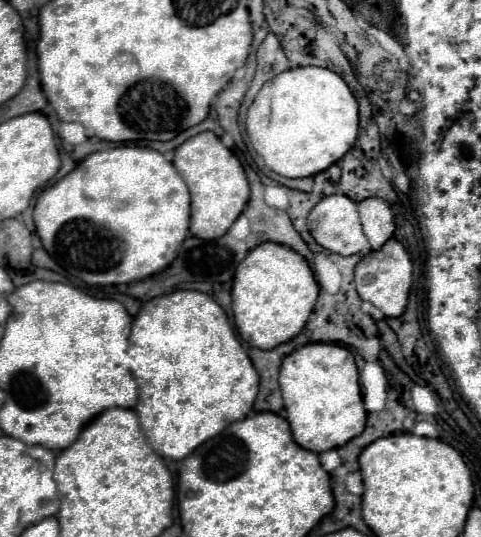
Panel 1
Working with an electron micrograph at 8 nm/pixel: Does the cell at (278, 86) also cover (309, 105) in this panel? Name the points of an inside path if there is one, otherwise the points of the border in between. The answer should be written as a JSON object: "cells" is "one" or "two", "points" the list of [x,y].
{"cells":"one","points":[[285,86]]}

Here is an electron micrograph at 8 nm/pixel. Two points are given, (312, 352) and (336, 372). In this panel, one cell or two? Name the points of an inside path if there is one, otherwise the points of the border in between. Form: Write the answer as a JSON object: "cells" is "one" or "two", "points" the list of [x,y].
{"cells":"one","points":[[308,370],[329,375]]}

